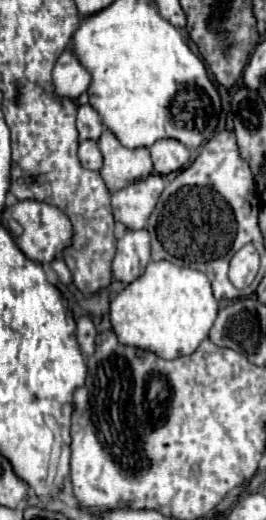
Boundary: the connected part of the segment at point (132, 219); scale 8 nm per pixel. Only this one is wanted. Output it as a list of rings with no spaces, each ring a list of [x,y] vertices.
[[[150,174],[144,180],[138,180],[118,192],[112,192],[114,218],[122,222],[126,228],[144,228],[162,190],[164,178],[158,174]]]

